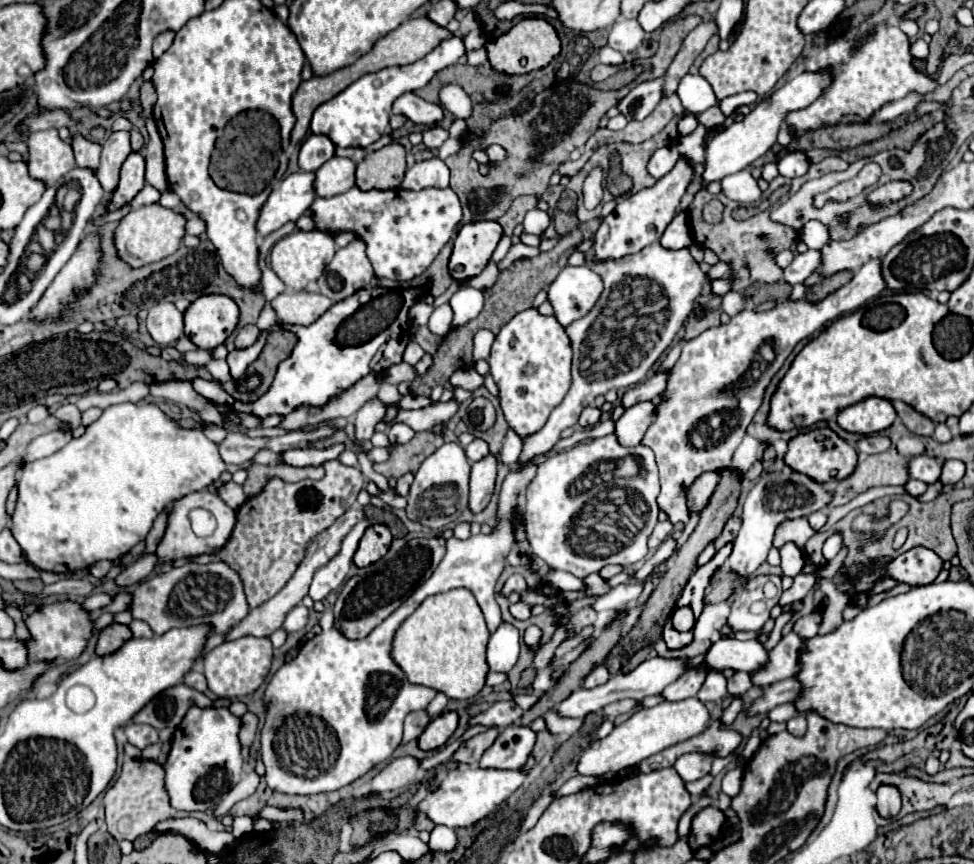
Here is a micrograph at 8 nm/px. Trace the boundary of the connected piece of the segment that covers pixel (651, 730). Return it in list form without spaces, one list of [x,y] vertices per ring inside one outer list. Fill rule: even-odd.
[[[688,697],[682,701],[666,701],[656,707],[640,709],[634,713],[630,719],[624,723],[616,725],[612,733],[604,739],[594,739],[590,747],[586,747],[578,757],[576,757],[576,771],[580,775],[592,775],[592,777],[602,777],[608,771],[622,771],[638,765],[642,759],[664,751],[666,747],[672,747],[680,741],[686,741],[706,729],[706,723],[710,721],[708,709],[700,699]]]

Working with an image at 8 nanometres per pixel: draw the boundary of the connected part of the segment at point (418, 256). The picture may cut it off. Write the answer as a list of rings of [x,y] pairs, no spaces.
[[[352,187],[350,191],[328,199],[316,197],[310,209],[316,229],[332,231],[334,235],[340,231],[354,231],[364,239],[376,277],[398,283],[422,275],[442,247],[454,237],[456,227],[462,221],[462,203],[450,187],[430,187],[422,191],[360,191],[358,187]]]

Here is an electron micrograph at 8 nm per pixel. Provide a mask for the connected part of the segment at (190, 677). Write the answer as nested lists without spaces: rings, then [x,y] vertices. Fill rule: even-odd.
[[[190,671],[190,673],[186,673],[186,675],[184,675],[184,683],[186,683],[188,687],[192,687],[192,689],[200,691],[200,693],[204,693],[204,691],[208,689],[204,675],[202,675],[202,673],[196,673],[196,671]]]

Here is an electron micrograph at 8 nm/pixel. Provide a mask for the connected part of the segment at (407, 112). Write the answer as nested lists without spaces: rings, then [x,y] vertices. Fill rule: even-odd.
[[[404,93],[396,99],[394,109],[396,115],[404,115],[414,123],[424,123],[424,125],[436,125],[442,119],[442,107],[428,103],[414,93]]]

